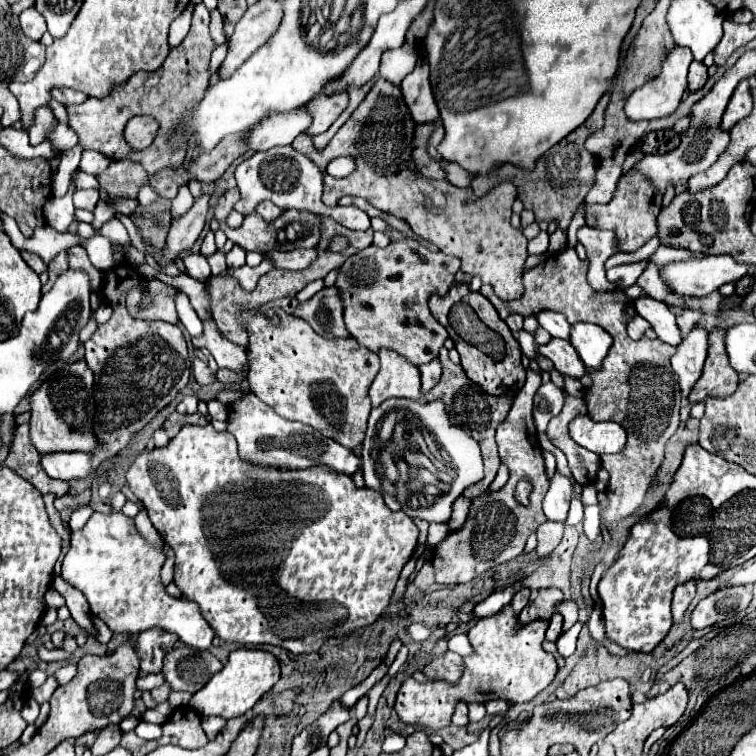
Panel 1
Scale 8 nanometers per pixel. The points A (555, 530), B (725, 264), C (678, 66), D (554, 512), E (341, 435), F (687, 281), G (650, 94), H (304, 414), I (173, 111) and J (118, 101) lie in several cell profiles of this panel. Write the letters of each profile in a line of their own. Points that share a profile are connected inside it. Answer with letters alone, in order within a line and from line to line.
A
B F
C G
D
E H
I J

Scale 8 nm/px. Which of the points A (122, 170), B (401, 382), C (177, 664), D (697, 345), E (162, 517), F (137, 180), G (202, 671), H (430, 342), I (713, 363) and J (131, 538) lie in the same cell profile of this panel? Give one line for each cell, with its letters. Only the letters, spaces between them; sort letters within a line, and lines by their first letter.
A F
B
C G
D
E
H
I
J

